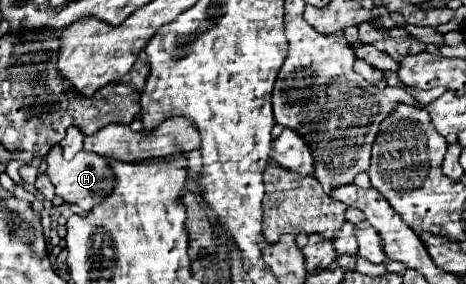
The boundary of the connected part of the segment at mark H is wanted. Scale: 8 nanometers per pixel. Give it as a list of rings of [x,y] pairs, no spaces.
[[[54,145],[46,155],[46,175],[54,183],[56,195],[60,195],[66,203],[80,205],[84,211],[90,211],[94,205],[98,205],[114,187],[114,177],[112,171],[108,169],[106,159],[102,159],[100,155],[92,155],[90,151],[80,151],[74,155],[74,159],[66,161],[62,157],[60,145]]]

